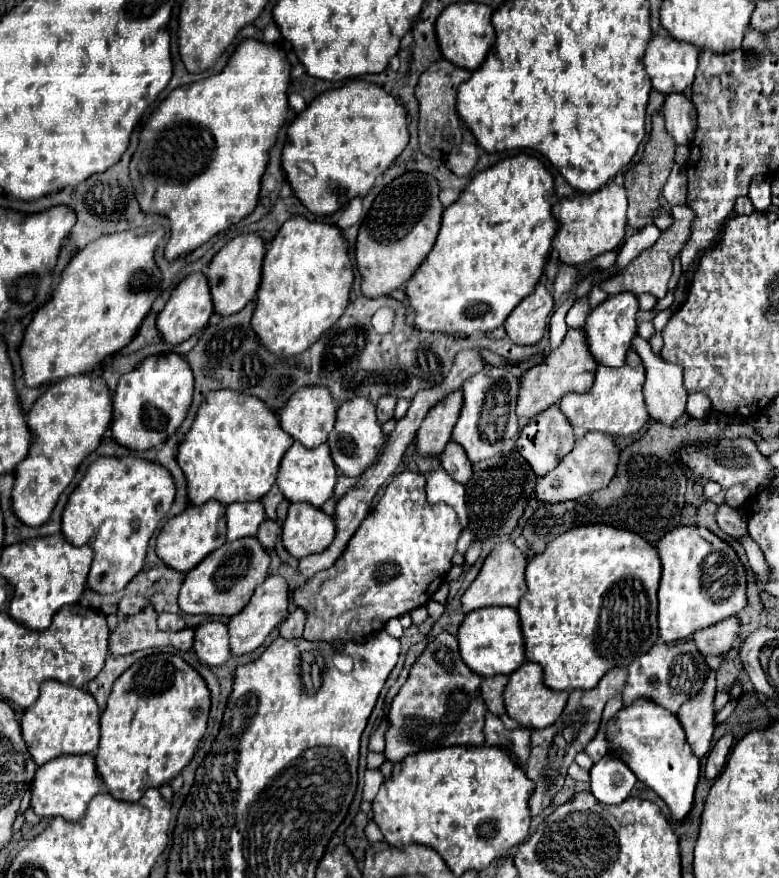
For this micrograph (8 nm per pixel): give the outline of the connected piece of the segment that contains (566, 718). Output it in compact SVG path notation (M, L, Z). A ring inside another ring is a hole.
M622 667L610 669L600 679L596 689L590 689L590 691L574 689L570 693L566 709L562 711L562 715L558 717L556 723L552 723L546 729L534 729L534 733L530 735L530 757L526 761L526 775L536 783L534 795L530 797L532 819L540 817L542 811L546 811L552 805L552 797L564 787L564 779L566 779L566 771L568 771L570 763L596 737L596 731L600 727L602 709L610 697L618 695L624 689L624 681L626 681L626 669L622 669Z

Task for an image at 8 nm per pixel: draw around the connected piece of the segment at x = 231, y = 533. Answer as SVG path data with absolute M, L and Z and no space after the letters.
M260 501L232 503L226 507L226 519L228 519L228 541L256 535L256 529L260 529L260 525L266 519L264 505Z

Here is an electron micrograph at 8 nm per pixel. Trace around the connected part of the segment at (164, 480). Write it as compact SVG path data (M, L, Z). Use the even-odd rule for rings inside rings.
M98 457L86 471L84 479L78 483L68 499L62 513L62 535L72 545L88 545L94 549L92 569L88 573L88 587L96 593L120 593L132 577L144 565L148 541L152 539L158 523L168 513L174 503L176 483L166 467L140 457Z

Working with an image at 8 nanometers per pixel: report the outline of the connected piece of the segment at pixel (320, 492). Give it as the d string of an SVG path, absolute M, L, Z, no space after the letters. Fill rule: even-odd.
M294 441L292 447L282 457L280 471L278 471L278 487L284 493L284 497L292 503L308 501L314 507L322 507L334 495L336 479L338 479L338 471L326 443L318 445L316 449L304 449L304 445Z

